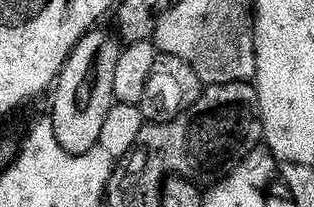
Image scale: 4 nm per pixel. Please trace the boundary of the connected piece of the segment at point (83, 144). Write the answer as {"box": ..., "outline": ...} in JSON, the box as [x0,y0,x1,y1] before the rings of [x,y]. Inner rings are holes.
{"box":[51,31,123,156],"outline":[[[112,31],[88,32],[67,58],[57,83],[52,89],[53,113],[51,119],[55,138],[70,154],[81,156],[100,145],[103,126],[115,103],[115,70],[119,70],[119,58],[123,45]]]}

